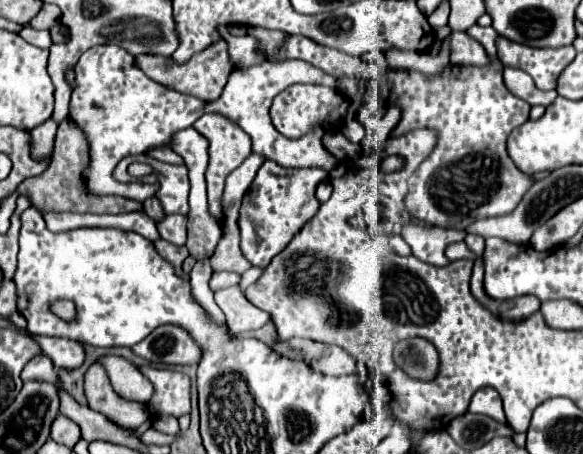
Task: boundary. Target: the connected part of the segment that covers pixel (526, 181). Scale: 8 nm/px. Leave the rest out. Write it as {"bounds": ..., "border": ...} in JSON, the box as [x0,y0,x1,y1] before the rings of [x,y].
{"bounds":[388,25,534,229],"border":[[[472,25],[466,33],[482,43],[492,57],[492,65],[448,65],[432,79],[420,73],[388,71],[392,79],[390,99],[402,109],[402,119],[394,127],[392,137],[418,127],[438,131],[436,149],[408,179],[410,193],[406,197],[406,209],[426,223],[452,229],[466,229],[476,219],[514,211],[524,193],[534,185],[534,179],[528,173],[522,173],[506,151],[510,131],[528,121],[530,105],[514,97],[502,81],[502,63],[496,57],[498,33],[492,27],[480,25]]]}

